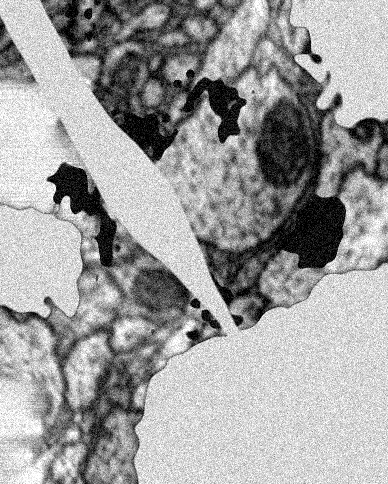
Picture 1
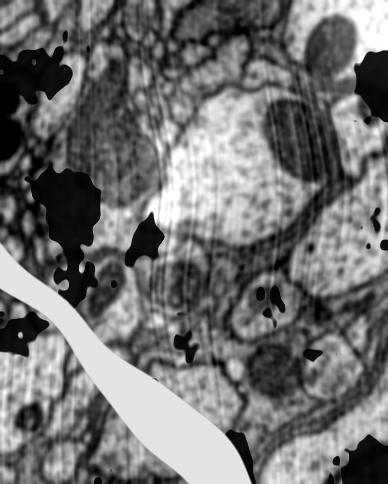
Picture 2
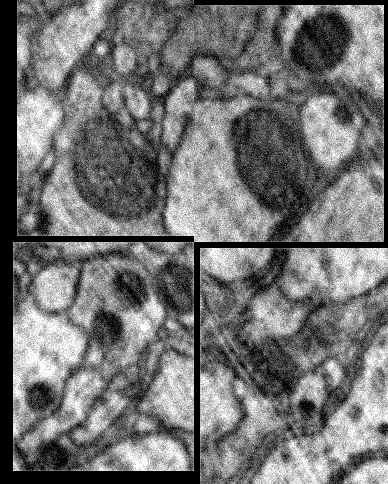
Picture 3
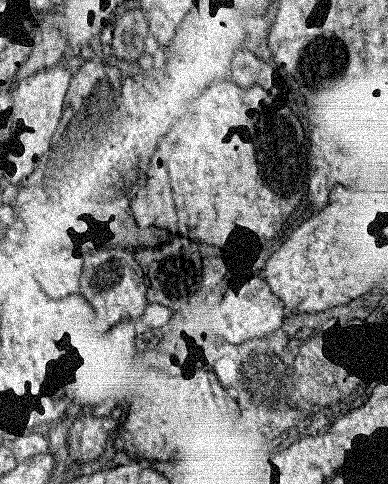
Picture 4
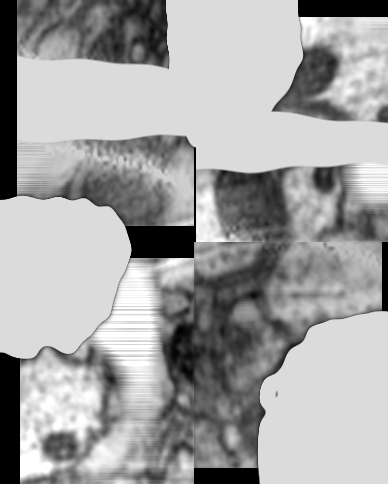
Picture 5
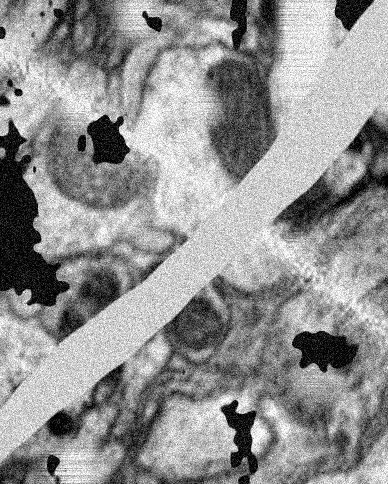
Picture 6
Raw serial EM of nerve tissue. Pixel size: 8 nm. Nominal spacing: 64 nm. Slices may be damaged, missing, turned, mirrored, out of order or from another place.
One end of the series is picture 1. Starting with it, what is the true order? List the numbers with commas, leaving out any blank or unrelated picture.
1, 4, 2, 5, 6, 3

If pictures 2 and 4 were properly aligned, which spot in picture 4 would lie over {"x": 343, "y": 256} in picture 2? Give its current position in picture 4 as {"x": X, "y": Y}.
{"x": 321, "y": 273}

